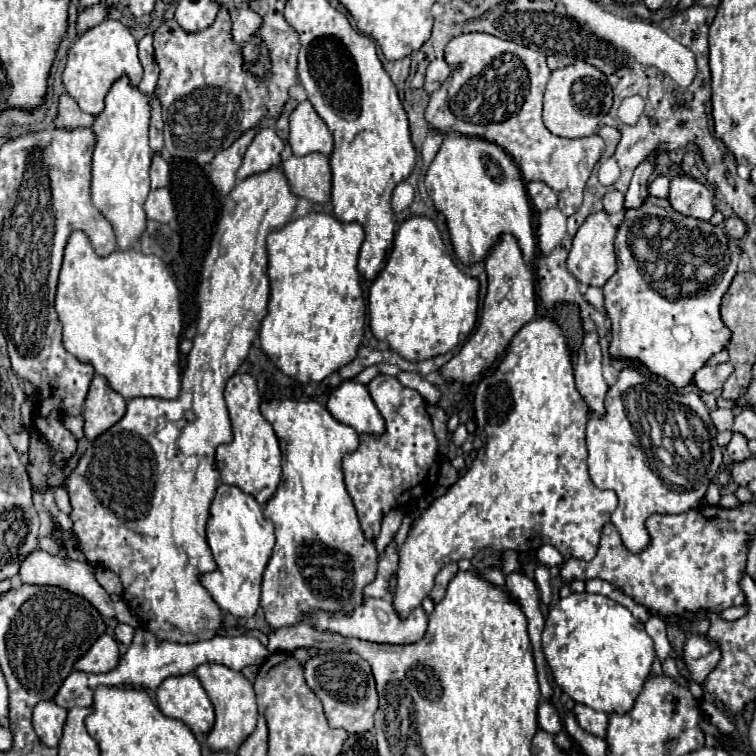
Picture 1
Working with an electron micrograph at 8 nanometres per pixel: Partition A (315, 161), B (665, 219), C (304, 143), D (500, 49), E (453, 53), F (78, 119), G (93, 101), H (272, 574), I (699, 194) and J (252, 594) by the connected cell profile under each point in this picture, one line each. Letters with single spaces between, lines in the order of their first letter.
A
B
C
D E
F
G
H
I
J

